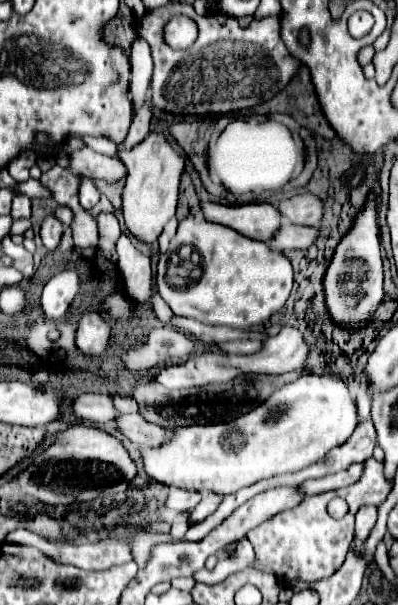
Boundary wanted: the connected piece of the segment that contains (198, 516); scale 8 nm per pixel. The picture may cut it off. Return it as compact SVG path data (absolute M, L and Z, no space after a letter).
M207 491L203 494L201 502L195 507L194 512L190 515L190 525L195 522L203 521L207 516L212 514L219 506L223 495Z

